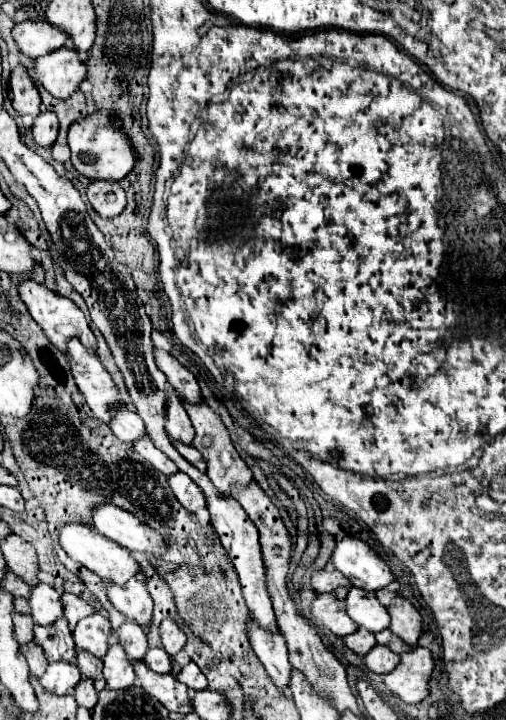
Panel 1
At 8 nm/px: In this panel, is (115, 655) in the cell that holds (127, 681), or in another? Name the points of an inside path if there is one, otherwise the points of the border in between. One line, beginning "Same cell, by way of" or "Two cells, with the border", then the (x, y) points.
Same cell, by way of (124, 678)

